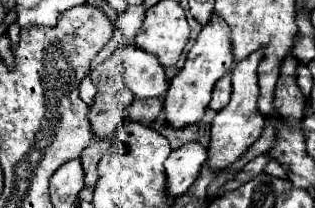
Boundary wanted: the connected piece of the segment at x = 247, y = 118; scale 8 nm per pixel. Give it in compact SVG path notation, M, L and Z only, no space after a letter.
M255 51L249 57L245 57L241 63L237 63L231 71L233 77L231 101L215 115L211 123L211 143L209 143L207 161L209 165L213 165L213 169L223 169L225 165L237 161L237 157L241 157L241 153L249 149L249 145L253 145L263 131L265 117L257 111L257 65L261 63L261 59L263 59L261 51Z

